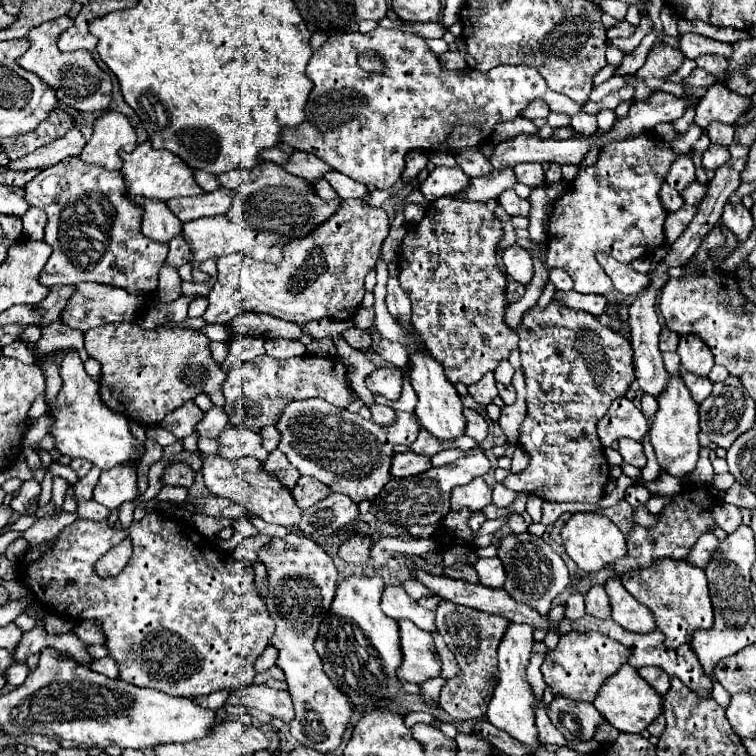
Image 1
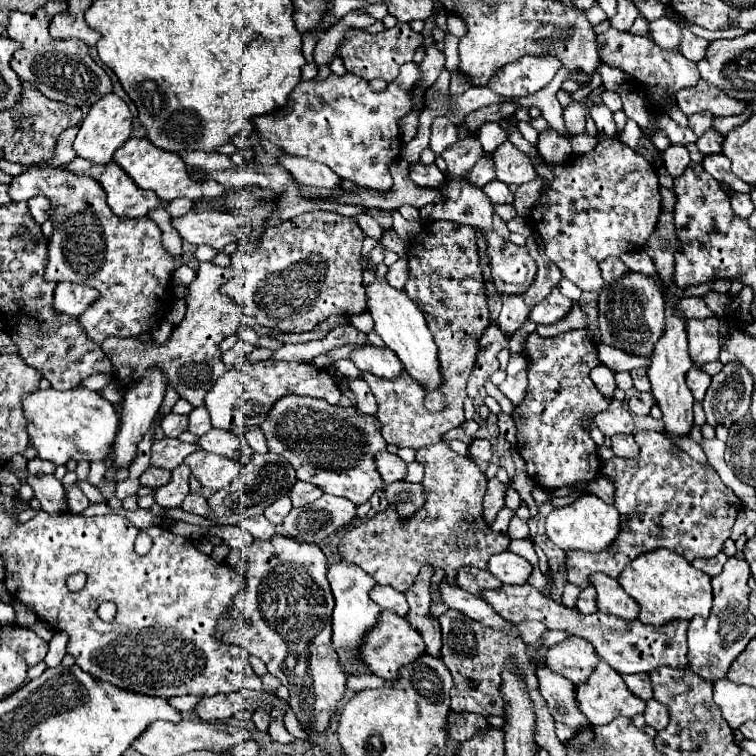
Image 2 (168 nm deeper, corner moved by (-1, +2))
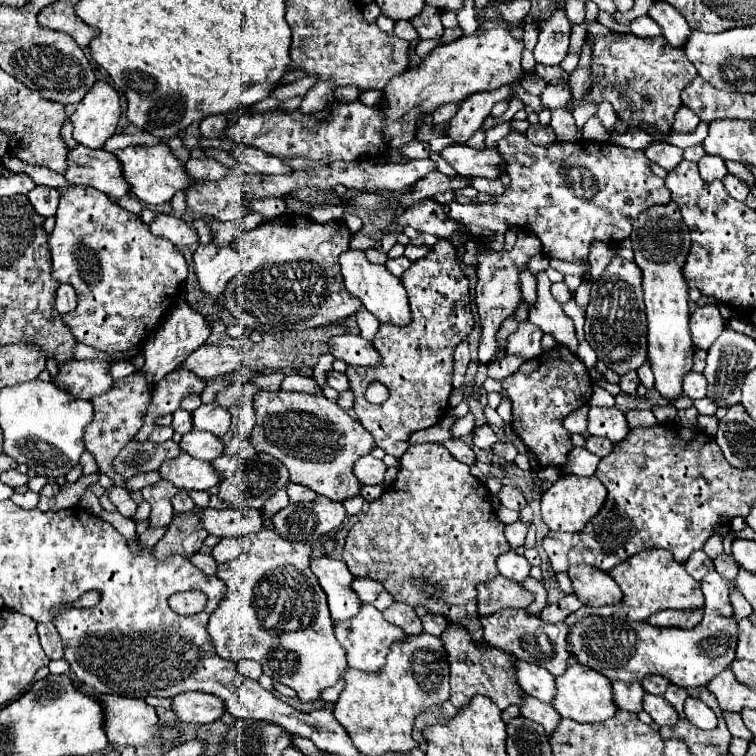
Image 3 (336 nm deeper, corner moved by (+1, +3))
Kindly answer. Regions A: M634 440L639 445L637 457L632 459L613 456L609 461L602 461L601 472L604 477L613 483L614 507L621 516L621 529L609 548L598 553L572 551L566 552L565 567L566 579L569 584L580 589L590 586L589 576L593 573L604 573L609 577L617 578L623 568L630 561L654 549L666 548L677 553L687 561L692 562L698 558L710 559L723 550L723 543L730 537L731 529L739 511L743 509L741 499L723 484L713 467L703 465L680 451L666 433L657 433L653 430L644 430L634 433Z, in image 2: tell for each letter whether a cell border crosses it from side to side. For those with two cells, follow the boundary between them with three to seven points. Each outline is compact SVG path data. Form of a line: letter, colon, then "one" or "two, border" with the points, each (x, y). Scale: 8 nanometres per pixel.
A: one

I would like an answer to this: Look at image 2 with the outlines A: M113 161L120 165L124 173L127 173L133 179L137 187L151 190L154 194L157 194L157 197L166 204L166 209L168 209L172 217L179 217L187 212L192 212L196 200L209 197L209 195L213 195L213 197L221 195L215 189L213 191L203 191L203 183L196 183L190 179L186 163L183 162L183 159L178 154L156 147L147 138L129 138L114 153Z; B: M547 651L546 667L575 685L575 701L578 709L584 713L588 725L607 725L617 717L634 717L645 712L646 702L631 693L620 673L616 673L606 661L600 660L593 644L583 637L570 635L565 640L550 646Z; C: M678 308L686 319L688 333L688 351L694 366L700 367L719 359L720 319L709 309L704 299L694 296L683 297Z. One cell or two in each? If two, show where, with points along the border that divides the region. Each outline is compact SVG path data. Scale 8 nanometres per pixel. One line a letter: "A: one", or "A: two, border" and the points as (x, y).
A: two, border (194, 201), (191, 198), (178, 197), (165, 203)
B: two, border (600, 660), (587, 679), (575, 685)
C: two, border (715, 316), (700, 319), (686, 320)

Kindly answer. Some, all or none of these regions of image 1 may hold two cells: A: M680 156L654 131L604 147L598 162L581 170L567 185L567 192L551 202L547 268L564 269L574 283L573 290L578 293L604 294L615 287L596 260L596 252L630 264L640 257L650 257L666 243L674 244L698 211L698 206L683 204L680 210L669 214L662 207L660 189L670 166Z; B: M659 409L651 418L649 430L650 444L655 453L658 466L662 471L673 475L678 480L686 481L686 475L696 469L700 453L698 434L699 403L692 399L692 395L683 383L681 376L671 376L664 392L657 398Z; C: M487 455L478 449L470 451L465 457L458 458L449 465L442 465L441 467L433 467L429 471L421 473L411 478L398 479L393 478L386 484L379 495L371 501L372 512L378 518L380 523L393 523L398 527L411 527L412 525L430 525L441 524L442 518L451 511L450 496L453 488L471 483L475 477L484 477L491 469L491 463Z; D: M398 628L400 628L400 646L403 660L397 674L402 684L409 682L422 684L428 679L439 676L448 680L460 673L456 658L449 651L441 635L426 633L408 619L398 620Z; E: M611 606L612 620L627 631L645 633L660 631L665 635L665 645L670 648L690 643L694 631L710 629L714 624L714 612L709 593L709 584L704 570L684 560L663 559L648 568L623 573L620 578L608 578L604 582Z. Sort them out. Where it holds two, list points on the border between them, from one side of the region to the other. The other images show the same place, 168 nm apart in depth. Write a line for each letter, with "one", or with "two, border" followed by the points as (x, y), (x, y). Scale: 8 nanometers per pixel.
A: two, border (669, 214), (663, 223), (664, 238), (667, 242)
B: one
C: one
D: two, border (433, 634), (435, 652), (441, 663), (440, 675)
E: two, border (620, 578), (621, 584), (652, 613), (657, 629)

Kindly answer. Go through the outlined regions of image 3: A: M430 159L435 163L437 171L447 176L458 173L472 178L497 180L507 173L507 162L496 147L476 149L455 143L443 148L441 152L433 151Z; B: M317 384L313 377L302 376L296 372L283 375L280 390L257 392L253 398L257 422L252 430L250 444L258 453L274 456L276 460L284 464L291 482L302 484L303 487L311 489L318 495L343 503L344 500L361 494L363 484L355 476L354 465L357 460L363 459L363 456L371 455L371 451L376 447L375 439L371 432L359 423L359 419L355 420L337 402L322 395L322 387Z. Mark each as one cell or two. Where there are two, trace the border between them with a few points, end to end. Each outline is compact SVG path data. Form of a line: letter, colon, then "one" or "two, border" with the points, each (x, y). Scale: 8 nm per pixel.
A: two, border (440, 152), (439, 154), (455, 172)
B: two, border (281, 389), (301, 391), (321, 395)

